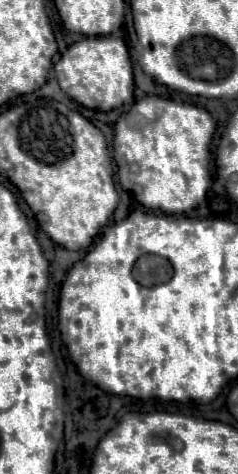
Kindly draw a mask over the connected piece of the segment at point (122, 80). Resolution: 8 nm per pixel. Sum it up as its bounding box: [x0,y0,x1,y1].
[55,37,134,111]

